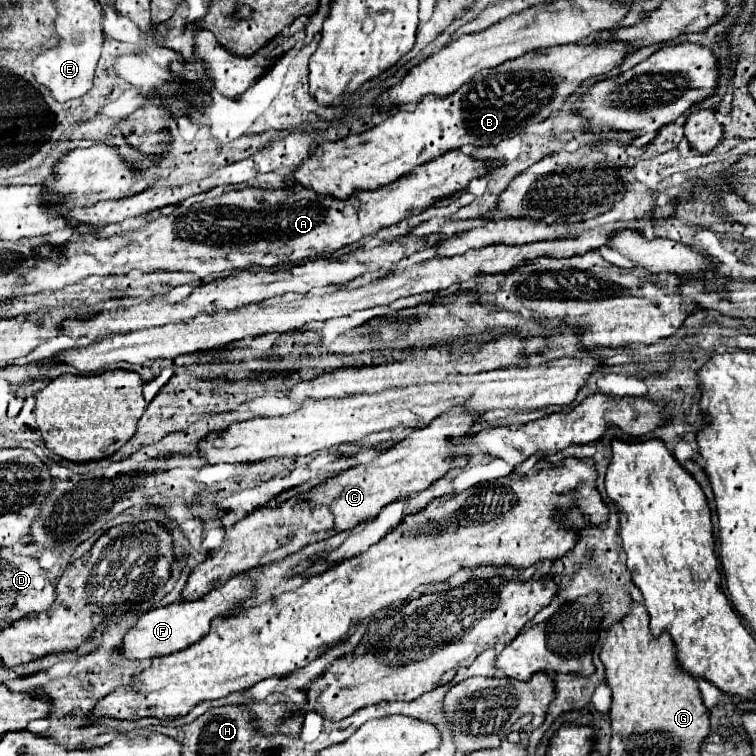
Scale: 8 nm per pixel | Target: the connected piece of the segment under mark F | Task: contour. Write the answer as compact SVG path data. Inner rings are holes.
M253 571L237 575L223 585L215 585L215 589L211 593L207 593L203 599L179 601L179 603L171 603L167 607L159 607L159 609L151 609L151 611L143 613L137 619L137 623L125 633L123 643L115 649L115 655L123 653L127 659L141 661L141 659L169 655L169 653L175 653L179 649L193 645L209 631L209 623L213 617L225 615L225 613L237 609L243 601L247 601L251 597L251 593L253 593L251 573Z

